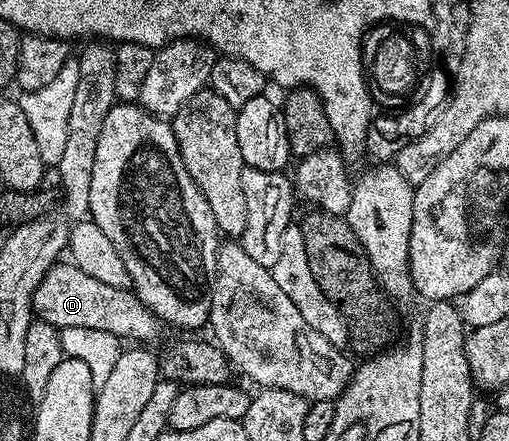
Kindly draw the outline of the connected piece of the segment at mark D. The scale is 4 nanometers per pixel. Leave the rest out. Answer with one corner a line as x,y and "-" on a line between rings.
60,260
49,267
47,274
35,289
33,310
38,321
56,326
58,330
100,330
120,340
132,338
135,341
132,343
135,344
153,344
149,342
157,341
163,330
165,331
164,323
160,322
156,314
130,289
113,284
101,284
101,280
93,280
93,276
81,272
81,268
77,268
70,260

